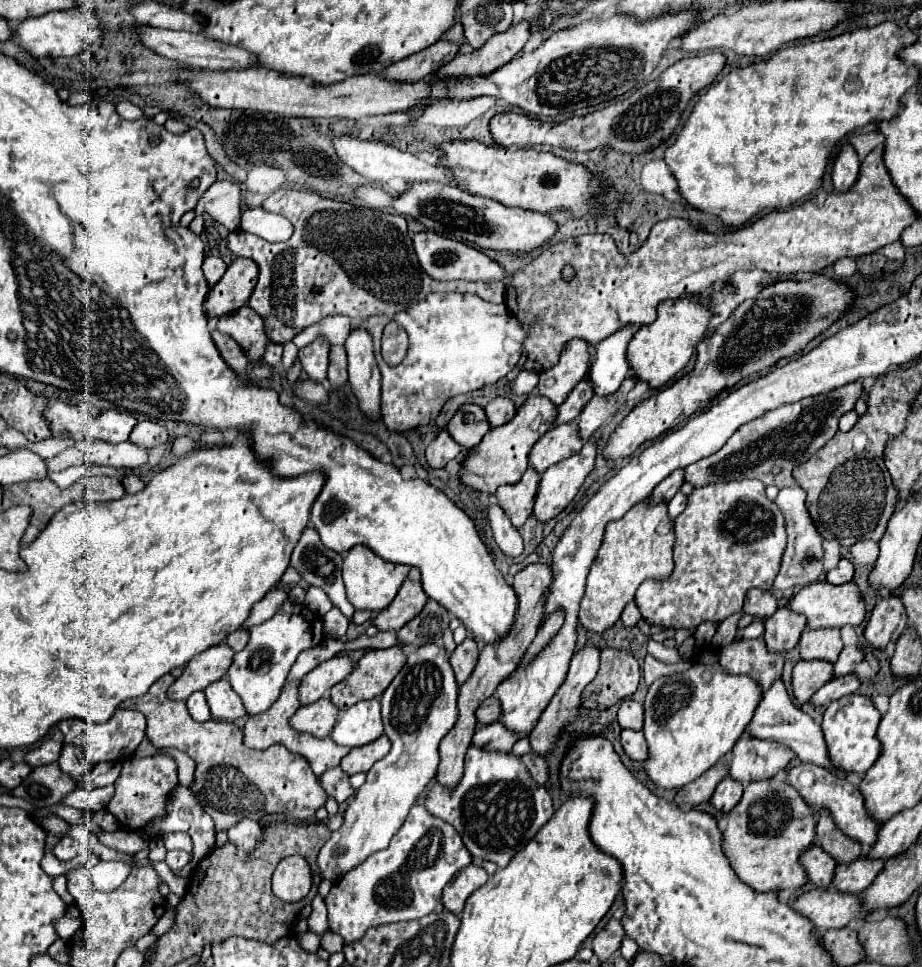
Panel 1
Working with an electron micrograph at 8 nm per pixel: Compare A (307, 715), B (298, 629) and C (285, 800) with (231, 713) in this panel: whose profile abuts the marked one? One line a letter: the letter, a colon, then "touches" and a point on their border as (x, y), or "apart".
A: apart
B: touches (236, 694)
C: touches (222, 720)

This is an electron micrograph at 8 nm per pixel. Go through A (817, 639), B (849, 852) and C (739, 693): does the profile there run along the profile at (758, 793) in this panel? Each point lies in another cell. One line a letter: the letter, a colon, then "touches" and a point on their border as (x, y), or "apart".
A: apart
B: touches (815, 831)
C: apart

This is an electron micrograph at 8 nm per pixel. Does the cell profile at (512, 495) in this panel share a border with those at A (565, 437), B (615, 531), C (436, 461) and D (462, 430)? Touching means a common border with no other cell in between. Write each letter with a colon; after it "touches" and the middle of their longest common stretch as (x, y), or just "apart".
A: touches (535, 469)
B: apart
C: apart
D: apart

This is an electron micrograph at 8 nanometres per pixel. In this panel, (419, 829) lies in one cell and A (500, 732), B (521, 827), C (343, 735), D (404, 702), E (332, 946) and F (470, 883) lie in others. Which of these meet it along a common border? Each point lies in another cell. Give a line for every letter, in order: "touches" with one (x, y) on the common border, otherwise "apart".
A: apart
B: touches (453, 827)
C: apart
D: touches (377, 850)
E: touches (338, 934)
F: touches (450, 881)

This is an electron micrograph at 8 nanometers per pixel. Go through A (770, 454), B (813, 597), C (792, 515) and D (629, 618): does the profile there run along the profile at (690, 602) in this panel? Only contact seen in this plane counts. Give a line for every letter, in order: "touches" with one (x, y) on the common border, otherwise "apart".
A: touches (732, 480)
B: apart
C: touches (785, 540)
D: touches (638, 608)

